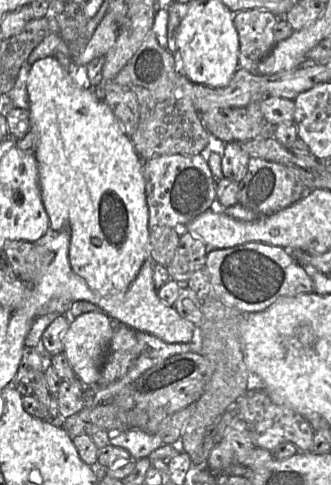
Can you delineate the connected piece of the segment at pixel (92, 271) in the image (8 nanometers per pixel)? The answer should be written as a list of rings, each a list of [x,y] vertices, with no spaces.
[[[46,57],[40,60],[35,61],[33,64],[29,66],[28,70],[28,77],[27,77],[27,93],[29,97],[29,113],[30,113],[30,119],[31,119],[31,129],[30,131],[34,131],[37,135],[37,147],[34,152],[34,155],[36,157],[37,163],[38,163],[38,170],[39,170],[39,185],[41,190],[41,197],[44,204],[44,207],[47,211],[47,214],[49,216],[50,220],[50,230],[53,231],[61,231],[63,229],[68,229],[70,232],[70,246],[69,246],[69,262],[73,269],[73,271],[94,291],[98,292],[99,294],[103,296],[111,296],[116,295],[119,293],[125,292],[131,283],[135,280],[142,264],[145,262],[146,259],[149,258],[149,239],[150,239],[150,227],[148,225],[148,205],[146,201],[146,192],[145,192],[145,179],[144,179],[144,173],[143,173],[143,163],[141,160],[141,157],[137,153],[137,151],[134,148],[134,145],[130,139],[130,137],[125,133],[122,125],[110,109],[110,107],[106,104],[106,102],[103,99],[100,99],[95,94],[95,91],[92,87],[84,87],[80,86],[76,83],[75,79],[73,78],[71,72],[65,70],[61,63],[55,58],[55,57]]]

